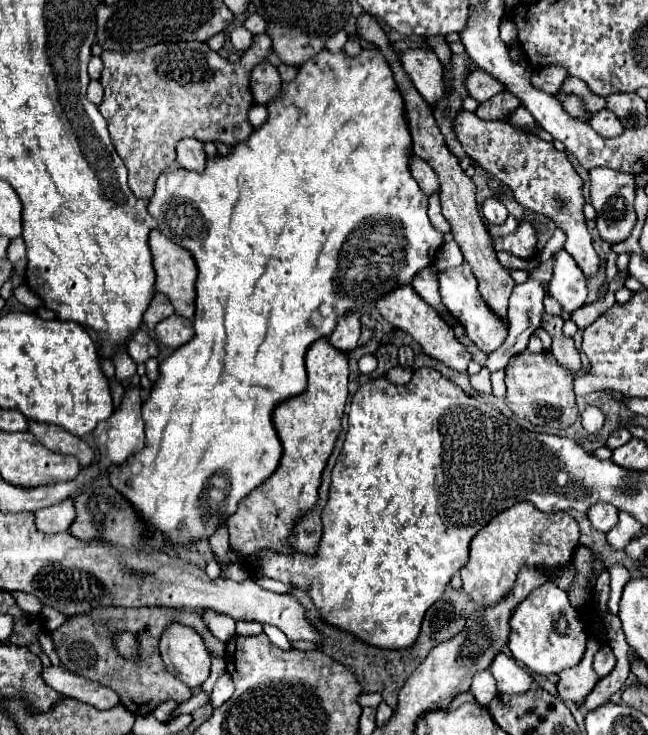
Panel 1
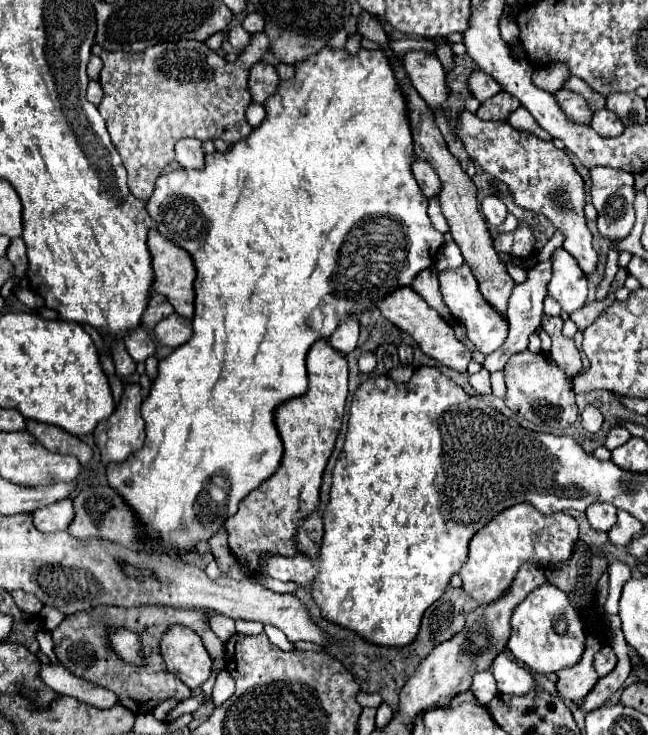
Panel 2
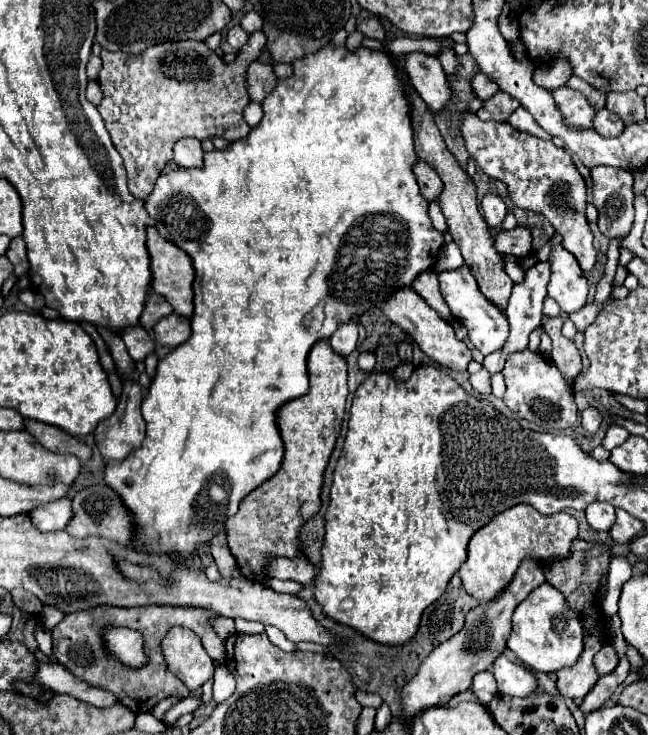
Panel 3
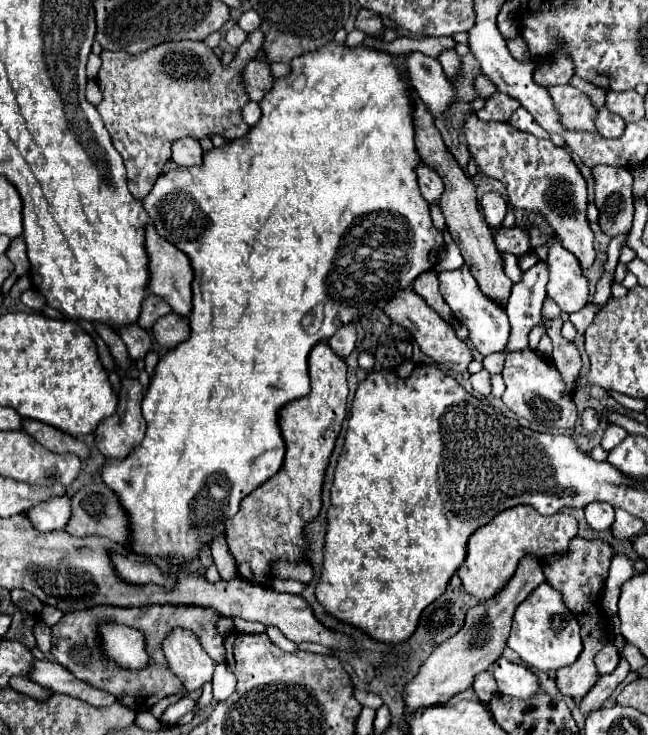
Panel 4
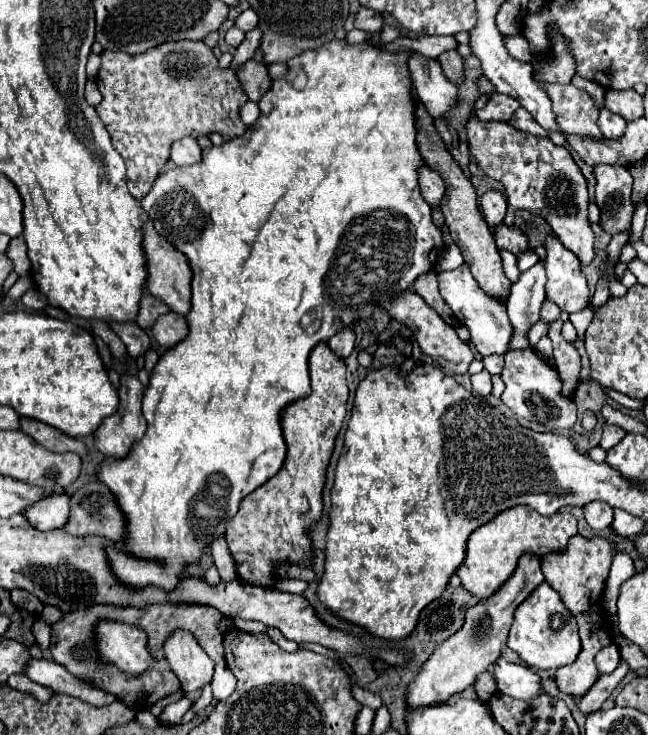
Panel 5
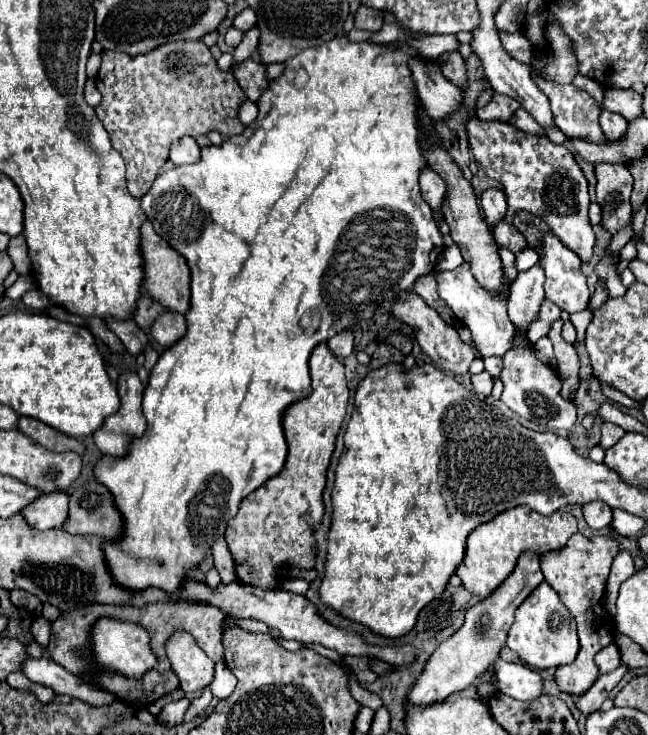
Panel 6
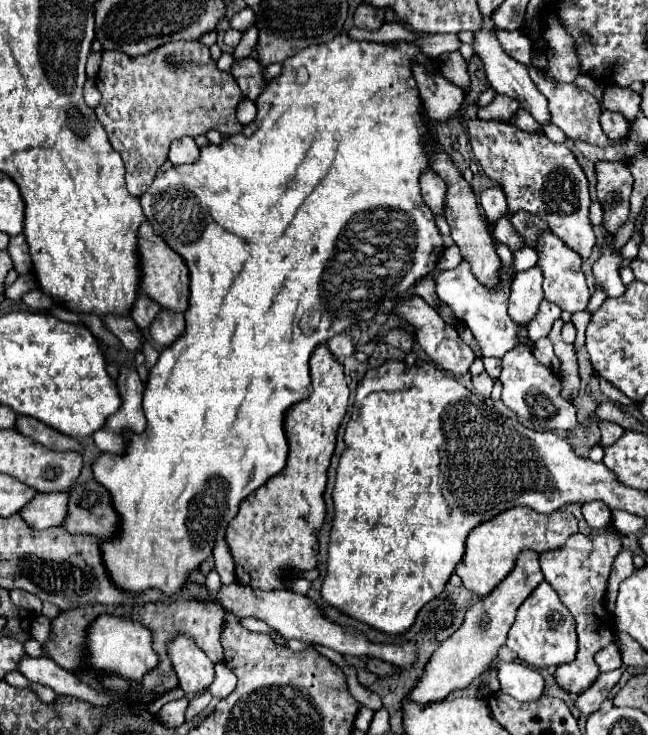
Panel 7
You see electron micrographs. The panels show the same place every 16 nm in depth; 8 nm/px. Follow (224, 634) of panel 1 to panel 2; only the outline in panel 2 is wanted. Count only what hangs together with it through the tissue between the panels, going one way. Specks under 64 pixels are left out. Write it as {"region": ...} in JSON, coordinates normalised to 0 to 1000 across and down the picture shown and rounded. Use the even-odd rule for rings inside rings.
{"region":[[[330,835],[330,838],[321,841],[321,844],[324,844],[324,852],[327,852],[330,863],[333,863],[336,868],[343,868],[346,873],[352,871],[352,863],[361,863],[361,860],[364,860],[364,857],[361,857],[361,844],[355,844],[355,841],[349,841],[349,838]]]}

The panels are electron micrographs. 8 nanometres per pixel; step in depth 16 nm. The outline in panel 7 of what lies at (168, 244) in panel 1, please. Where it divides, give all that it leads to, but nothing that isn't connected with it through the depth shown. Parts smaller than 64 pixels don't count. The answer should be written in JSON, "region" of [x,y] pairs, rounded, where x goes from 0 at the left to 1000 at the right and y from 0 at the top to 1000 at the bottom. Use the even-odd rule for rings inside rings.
{"region":[[[228,302],[216,305],[213,316],[213,346],[216,346],[216,397],[222,397],[228,405],[241,408],[250,419],[284,424],[290,419],[290,365],[284,362],[284,354],[253,332],[247,321],[241,321]]]}

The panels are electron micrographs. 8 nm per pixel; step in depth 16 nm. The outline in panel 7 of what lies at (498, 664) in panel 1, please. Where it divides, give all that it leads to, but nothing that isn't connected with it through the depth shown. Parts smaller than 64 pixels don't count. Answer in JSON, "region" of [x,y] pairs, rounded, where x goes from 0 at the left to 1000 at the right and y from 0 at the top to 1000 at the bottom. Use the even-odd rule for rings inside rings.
{"region":[[[765,901],[772,939],[802,955],[830,952],[840,944],[840,922],[830,912],[802,901]]]}

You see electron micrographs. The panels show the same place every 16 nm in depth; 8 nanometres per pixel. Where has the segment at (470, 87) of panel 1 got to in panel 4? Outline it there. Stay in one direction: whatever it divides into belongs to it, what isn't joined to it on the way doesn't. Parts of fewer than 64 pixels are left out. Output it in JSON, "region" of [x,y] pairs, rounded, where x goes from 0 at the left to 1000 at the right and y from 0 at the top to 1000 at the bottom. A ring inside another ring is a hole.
{"region":[[[741,101],[741,103],[731,109],[731,116],[741,133],[753,135],[767,124],[765,117],[762,117],[747,101]]]}

